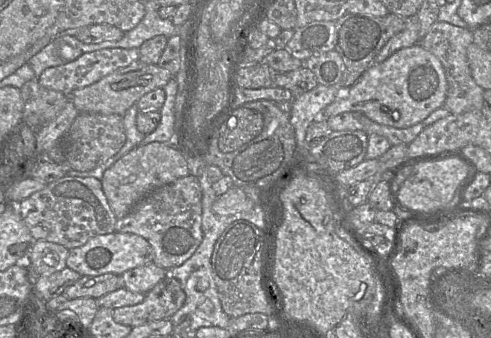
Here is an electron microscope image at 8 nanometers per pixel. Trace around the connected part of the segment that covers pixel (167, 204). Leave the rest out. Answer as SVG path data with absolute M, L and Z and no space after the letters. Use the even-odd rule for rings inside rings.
M188 175L152 191L125 217L117 219L115 231L145 238L153 249L153 263L157 266L167 270L182 265L203 239L202 189L197 178Z

